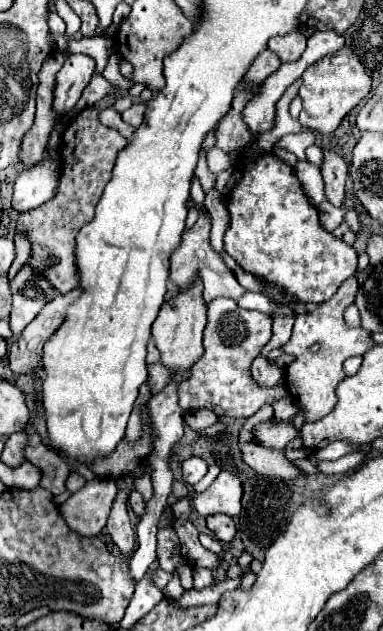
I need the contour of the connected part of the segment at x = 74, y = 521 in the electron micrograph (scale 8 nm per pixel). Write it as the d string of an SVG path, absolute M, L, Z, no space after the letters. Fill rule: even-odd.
M96 478L74 492L64 504L60 504L62 516L68 526L80 536L98 536L108 520L112 500L118 488L112 478Z

